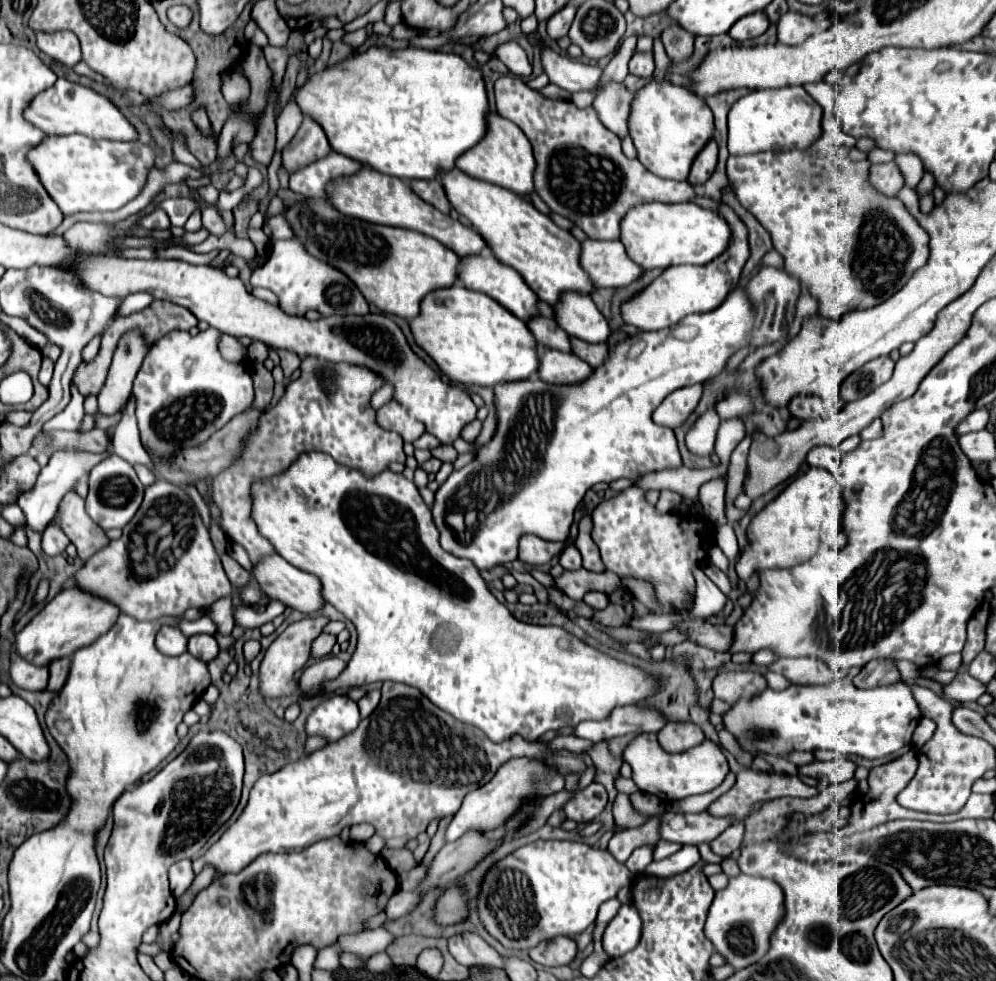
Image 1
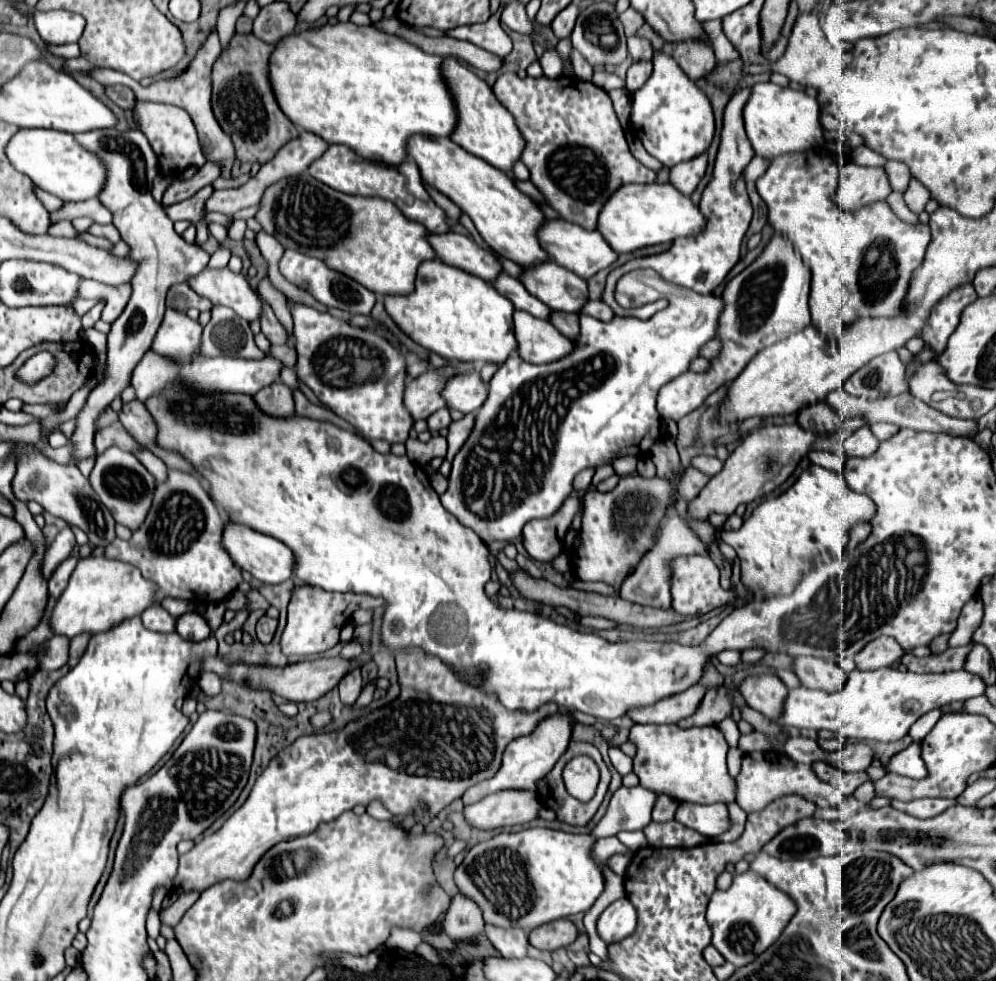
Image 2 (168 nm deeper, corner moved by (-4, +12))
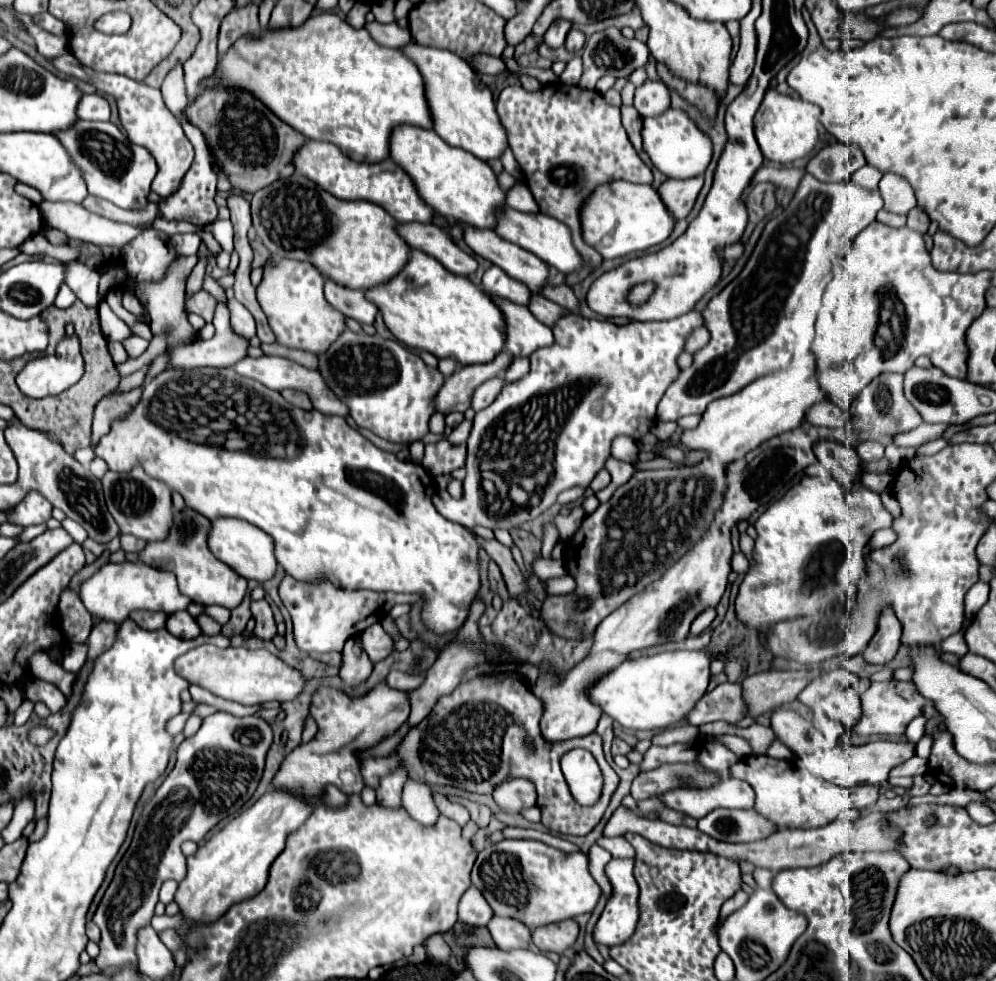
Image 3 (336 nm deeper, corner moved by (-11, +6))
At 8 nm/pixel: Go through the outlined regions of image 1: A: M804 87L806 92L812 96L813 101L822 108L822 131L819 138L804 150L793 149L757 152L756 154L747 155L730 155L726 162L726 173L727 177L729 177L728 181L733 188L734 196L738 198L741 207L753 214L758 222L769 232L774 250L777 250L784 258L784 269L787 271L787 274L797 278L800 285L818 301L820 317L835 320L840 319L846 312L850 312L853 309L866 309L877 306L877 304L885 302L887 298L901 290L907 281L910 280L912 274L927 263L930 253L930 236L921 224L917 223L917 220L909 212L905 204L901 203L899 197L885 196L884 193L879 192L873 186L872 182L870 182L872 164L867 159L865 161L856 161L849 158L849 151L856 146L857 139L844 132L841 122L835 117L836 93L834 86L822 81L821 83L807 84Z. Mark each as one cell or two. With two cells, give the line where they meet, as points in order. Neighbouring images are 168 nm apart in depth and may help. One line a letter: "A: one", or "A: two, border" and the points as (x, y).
A: one

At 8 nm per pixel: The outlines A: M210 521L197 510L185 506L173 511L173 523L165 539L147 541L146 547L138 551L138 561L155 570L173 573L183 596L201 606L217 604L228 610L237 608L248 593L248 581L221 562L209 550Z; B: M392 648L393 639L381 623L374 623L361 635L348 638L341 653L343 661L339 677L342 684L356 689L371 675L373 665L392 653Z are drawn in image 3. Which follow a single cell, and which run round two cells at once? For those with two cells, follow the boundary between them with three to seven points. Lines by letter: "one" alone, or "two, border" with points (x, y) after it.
A: one
B: two, border (358, 636), (361, 649), (374, 663)

